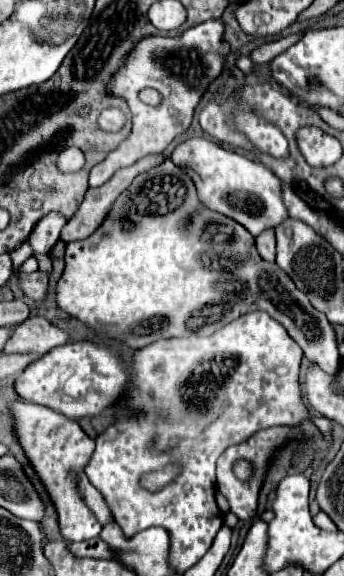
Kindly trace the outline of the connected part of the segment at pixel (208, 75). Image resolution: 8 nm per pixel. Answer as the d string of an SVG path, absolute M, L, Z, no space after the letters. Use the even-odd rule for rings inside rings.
M211 19L175 37L149 35L141 39L137 47L133 47L133 53L125 57L125 63L121 65L117 75L113 75L113 79L107 83L107 93L125 99L125 103L129 105L133 115L133 129L127 135L127 139L107 155L105 161L91 169L89 187L103 185L111 179L111 175L117 169L127 167L149 153L163 153L177 135L183 135L189 129L195 107L199 105L211 81L215 81L221 75L221 69L225 65L229 49L223 41L223 31L223 19ZM145 87L153 87L163 95L161 107L155 109L141 103L139 91Z

